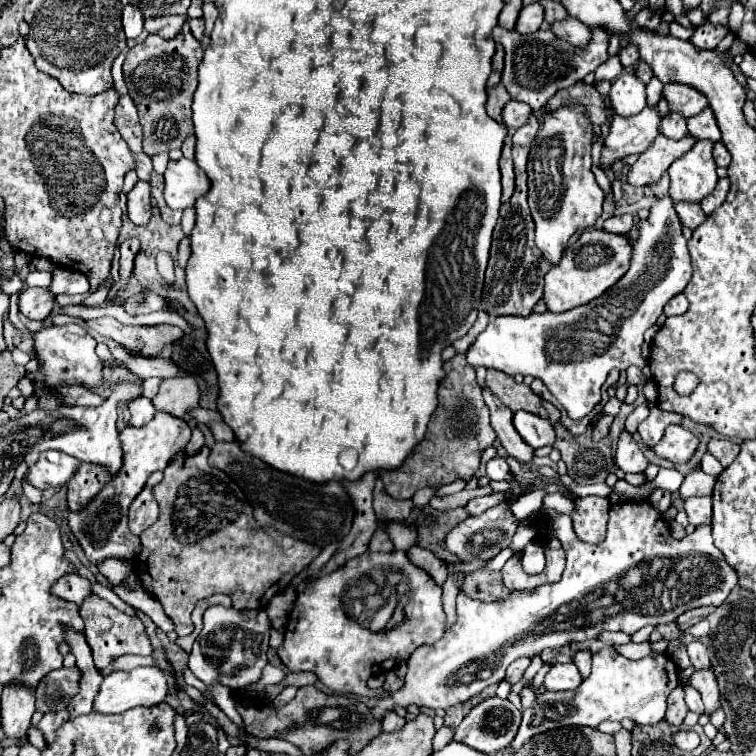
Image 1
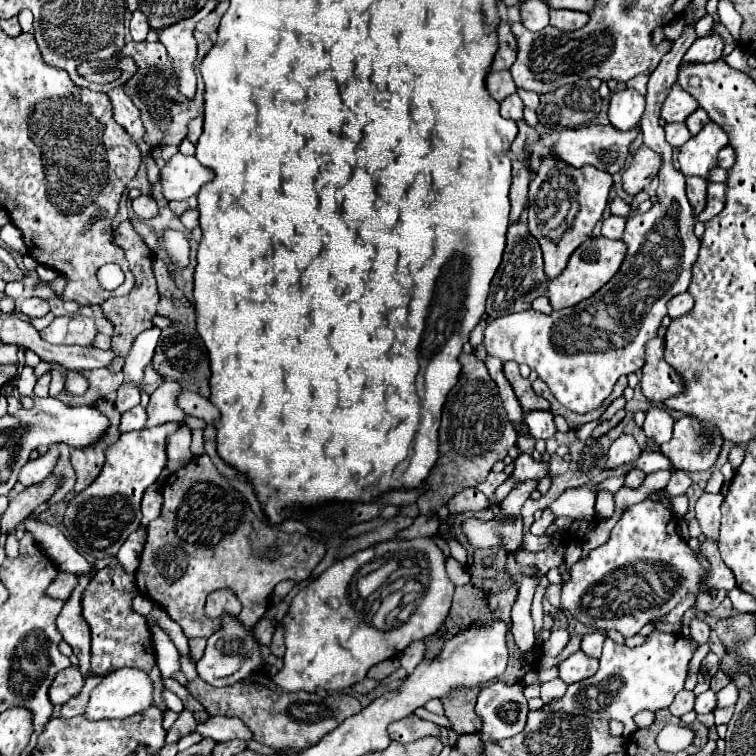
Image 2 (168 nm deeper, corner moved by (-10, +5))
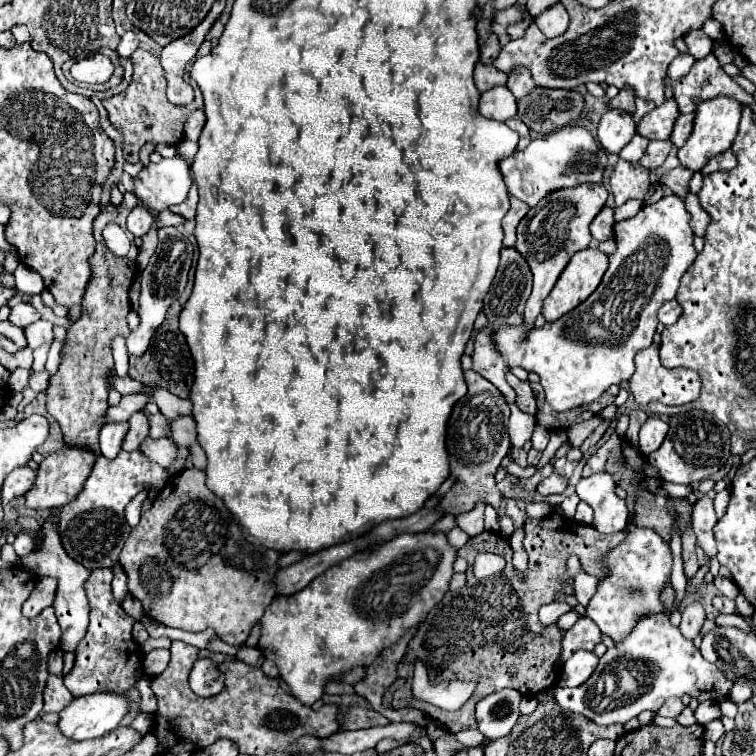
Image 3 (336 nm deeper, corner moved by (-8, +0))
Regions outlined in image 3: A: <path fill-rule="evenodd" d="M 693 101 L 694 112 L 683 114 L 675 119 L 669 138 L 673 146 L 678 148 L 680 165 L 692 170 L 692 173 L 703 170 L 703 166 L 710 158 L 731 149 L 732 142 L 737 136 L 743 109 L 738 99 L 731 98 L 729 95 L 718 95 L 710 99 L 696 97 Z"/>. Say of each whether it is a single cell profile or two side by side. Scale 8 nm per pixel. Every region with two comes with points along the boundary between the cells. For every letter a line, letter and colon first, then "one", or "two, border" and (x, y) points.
A: two, border (693, 112), (692, 129), (679, 149)

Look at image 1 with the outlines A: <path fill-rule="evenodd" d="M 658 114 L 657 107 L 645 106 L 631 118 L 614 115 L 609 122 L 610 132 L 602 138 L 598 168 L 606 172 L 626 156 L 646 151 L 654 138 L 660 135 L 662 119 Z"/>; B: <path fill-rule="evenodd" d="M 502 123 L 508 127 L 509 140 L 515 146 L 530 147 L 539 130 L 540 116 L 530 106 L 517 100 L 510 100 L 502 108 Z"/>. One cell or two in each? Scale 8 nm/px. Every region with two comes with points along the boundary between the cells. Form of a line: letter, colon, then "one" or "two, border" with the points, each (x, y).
A: one
B: two, border (532, 113), (522, 125), (510, 134)

